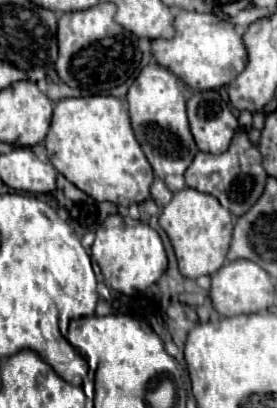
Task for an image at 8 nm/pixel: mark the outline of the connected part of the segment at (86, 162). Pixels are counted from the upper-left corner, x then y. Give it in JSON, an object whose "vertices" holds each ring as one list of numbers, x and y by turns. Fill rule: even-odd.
{"vertices":[[128,93,125,100,114,96,64,98,56,104,46,150,52,166,76,188,94,200,108,200,120,208,150,198,154,170,146,160,130,124]]}

